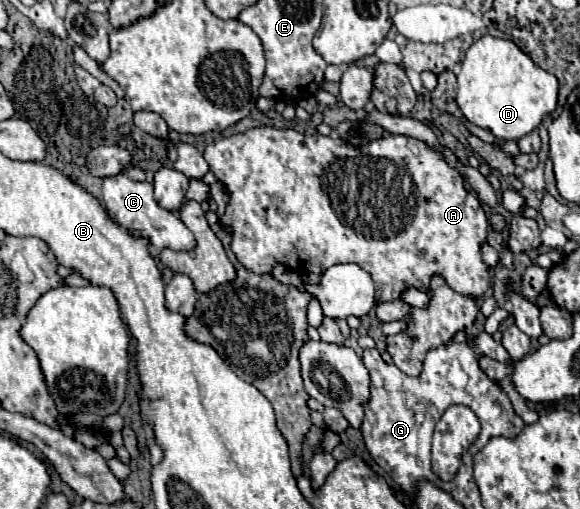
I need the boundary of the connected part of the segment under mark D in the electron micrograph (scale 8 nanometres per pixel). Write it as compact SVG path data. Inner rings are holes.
M482 36L468 48L460 64L458 108L472 124L490 130L500 140L518 140L532 132L542 122L542 116L556 108L556 98L556 76L538 68L512 40Z

